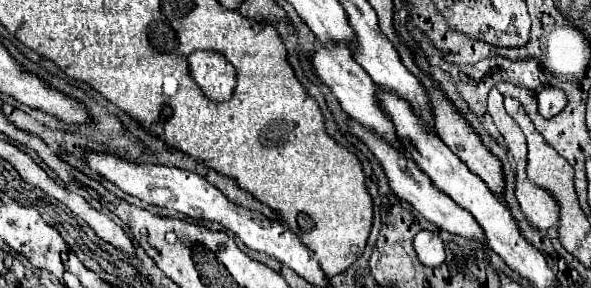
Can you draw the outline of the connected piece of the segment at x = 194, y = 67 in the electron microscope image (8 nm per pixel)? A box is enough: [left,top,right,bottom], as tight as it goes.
[188,51,234,101]

